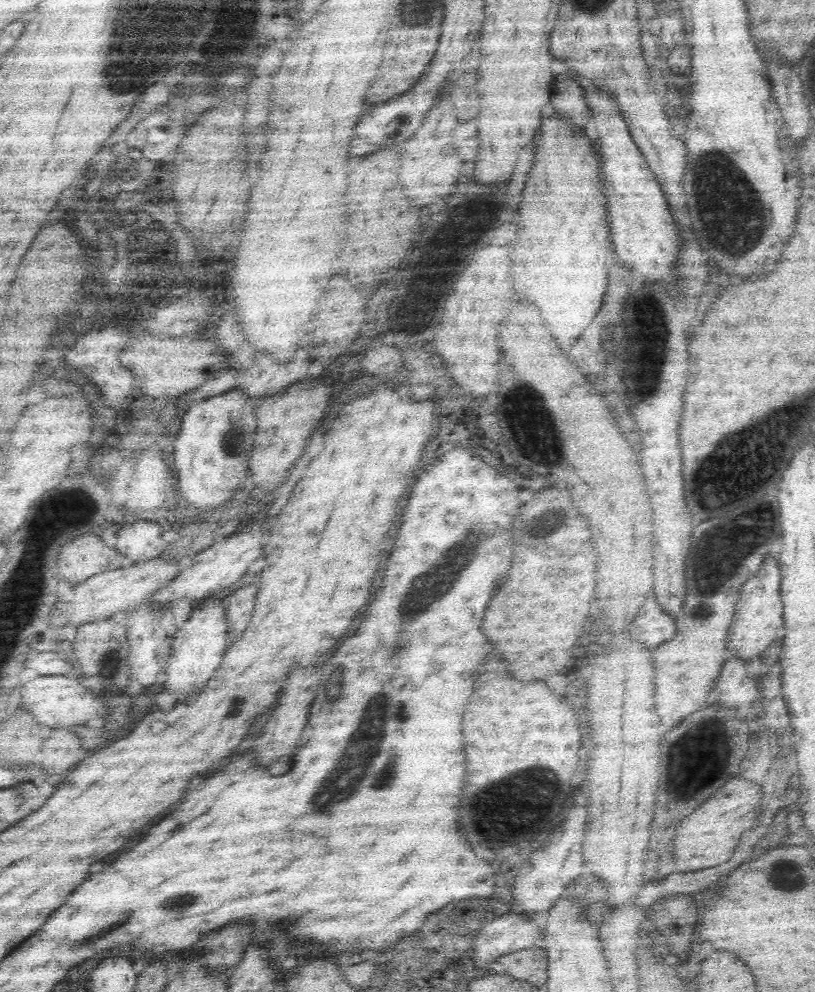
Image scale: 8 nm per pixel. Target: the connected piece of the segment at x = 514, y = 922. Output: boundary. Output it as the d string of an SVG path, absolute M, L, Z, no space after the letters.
M508 911L500 918L488 922L478 932L478 938L471 943L471 951L467 957L475 968L482 970L500 956L506 956L534 947L543 930L532 922L532 917Z

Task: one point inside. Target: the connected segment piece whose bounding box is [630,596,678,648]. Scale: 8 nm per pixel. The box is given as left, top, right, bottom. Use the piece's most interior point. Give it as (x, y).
(655, 626)

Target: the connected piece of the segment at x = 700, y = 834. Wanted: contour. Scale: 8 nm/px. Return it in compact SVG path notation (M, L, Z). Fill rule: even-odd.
M742 776L730 778L714 796L710 796L694 814L680 821L673 838L674 864L680 872L694 872L728 862L746 830L756 824L762 802L762 788Z

